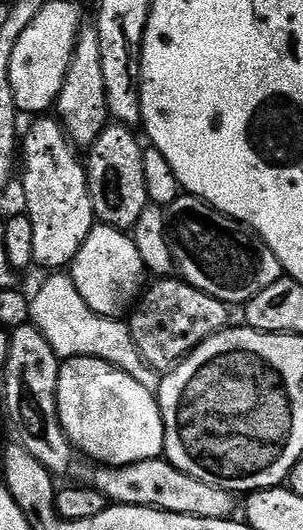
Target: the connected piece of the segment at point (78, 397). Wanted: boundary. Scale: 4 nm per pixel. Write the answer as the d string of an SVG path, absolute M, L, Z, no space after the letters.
M96 358L61 361L58 417L71 445L102 466L122 468L125 464L156 460L163 455L166 446L157 395L144 390L136 378L128 378L128 374Z

